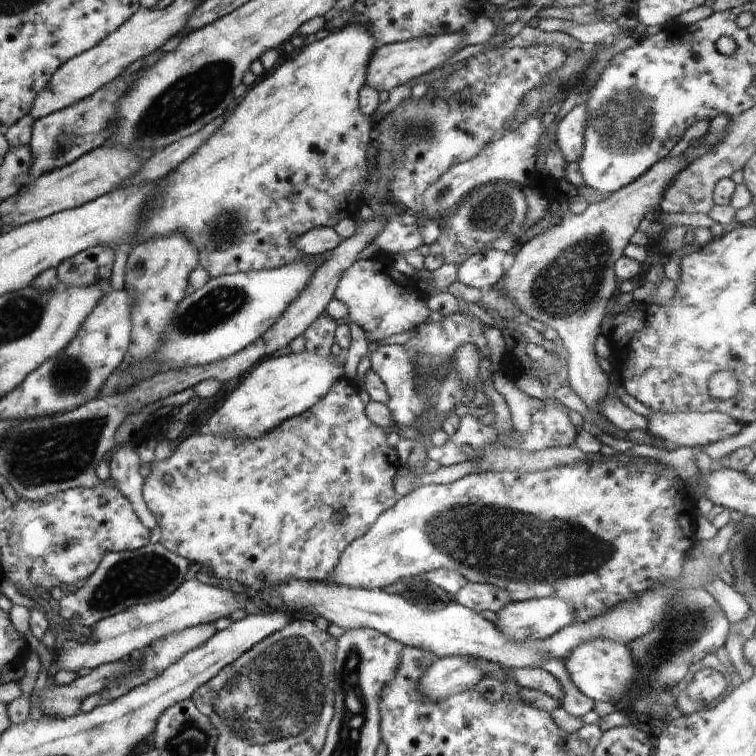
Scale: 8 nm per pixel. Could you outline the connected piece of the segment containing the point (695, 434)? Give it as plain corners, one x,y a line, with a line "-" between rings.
656,411
656,414
650,414
647,418
648,428
646,432
658,436
660,440
668,442
670,445
676,446
709,446
719,440
734,437
744,431
746,422
736,420
728,414
722,412
706,412
706,413
681,413
664,414
664,412

